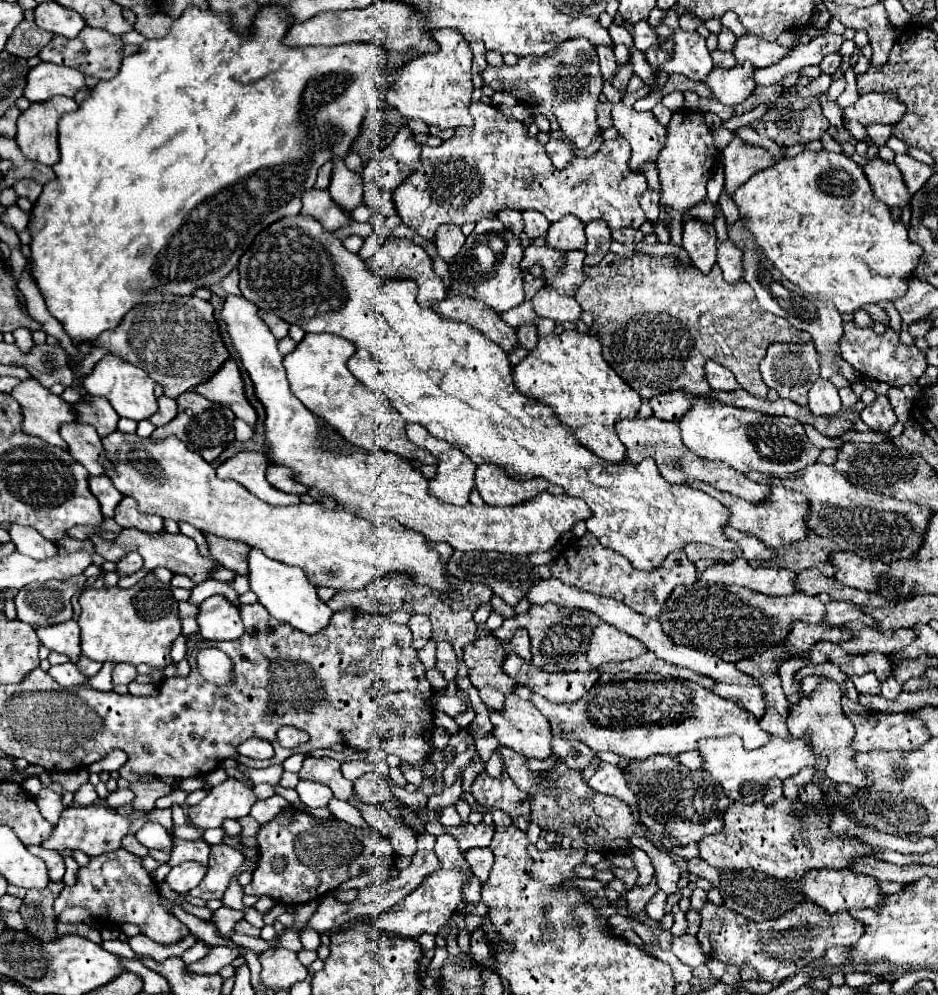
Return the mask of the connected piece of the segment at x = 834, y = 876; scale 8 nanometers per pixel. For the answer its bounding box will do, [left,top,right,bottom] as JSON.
[800,869,884,913]

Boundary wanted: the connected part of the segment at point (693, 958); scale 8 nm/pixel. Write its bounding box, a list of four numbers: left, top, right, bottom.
[672,935,706,967]

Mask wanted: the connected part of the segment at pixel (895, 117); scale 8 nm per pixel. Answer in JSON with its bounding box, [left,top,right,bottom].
[844,93,906,125]

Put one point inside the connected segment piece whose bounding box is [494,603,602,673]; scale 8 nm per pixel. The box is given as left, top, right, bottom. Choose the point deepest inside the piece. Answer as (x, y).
(559, 637)

